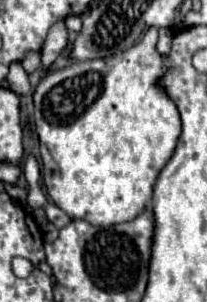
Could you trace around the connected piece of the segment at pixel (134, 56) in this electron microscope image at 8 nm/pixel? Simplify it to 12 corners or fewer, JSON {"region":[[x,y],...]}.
{"region":[[150,27],[48,72],[36,132],[72,220],[134,220],[180,114]]}

